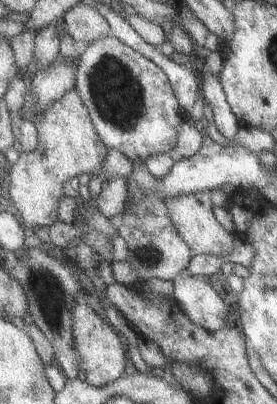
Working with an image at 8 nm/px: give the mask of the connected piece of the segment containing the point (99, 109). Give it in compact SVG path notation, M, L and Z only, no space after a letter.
M114 37L89 43L75 63L73 88L82 100L99 140L109 149L120 151L130 162L142 162L148 155L171 153L178 128L184 120L164 72L153 62Z

